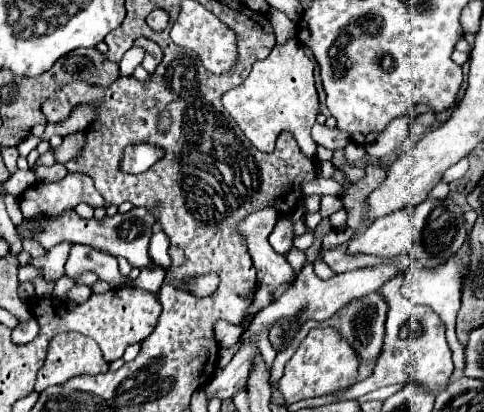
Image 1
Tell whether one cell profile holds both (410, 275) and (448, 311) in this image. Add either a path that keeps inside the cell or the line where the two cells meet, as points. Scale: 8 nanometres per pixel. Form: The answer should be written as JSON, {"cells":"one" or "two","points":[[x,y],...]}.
{"cells":"one","points":[[431,290]]}

